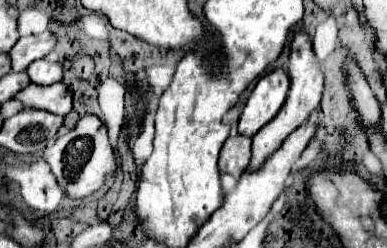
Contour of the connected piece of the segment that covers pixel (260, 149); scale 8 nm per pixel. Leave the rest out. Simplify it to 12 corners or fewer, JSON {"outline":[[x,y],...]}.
{"outline":[[294,34],[286,102],[252,138],[258,170],[322,100],[310,38]]}

